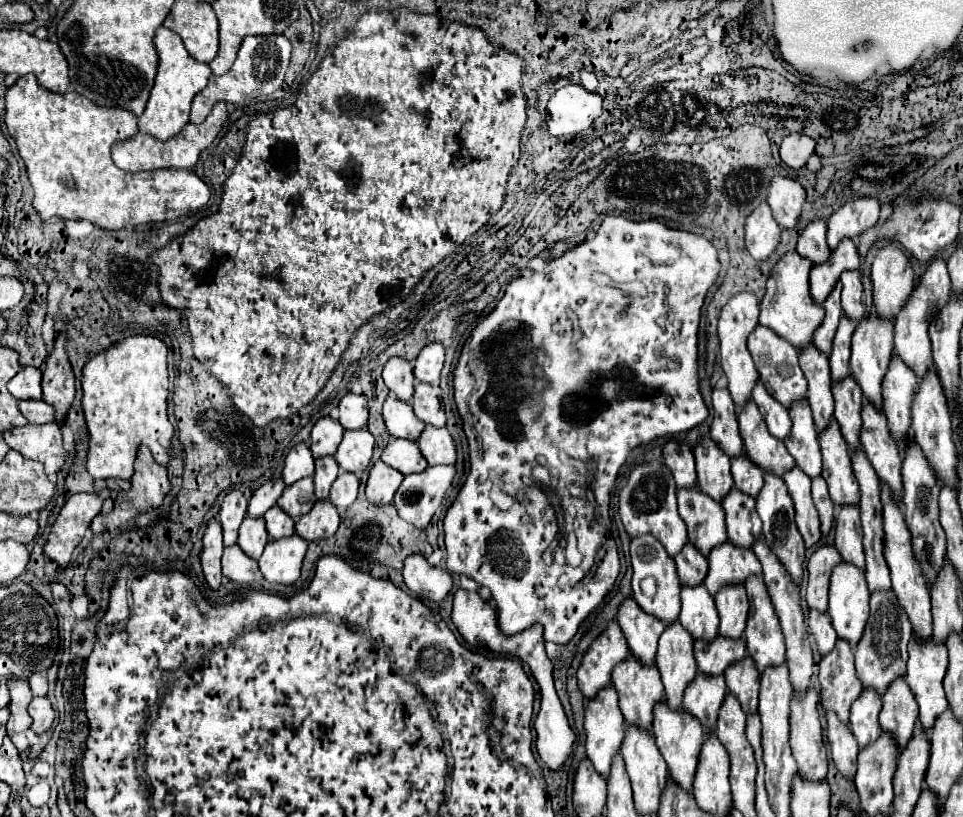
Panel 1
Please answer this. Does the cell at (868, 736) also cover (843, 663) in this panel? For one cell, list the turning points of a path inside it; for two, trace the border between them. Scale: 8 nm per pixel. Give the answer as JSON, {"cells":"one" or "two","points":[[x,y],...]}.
{"cells":"two","points":[[848,725],[853,703],[861,696],[861,693],[863,693],[863,688]]}

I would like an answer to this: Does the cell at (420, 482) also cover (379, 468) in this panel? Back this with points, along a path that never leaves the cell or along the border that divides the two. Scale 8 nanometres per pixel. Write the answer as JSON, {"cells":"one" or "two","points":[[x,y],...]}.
{"cells":"two","points":[[392,504],[393,499],[395,498],[395,493],[397,492],[399,485],[401,485],[401,483],[403,482],[404,476]]}

